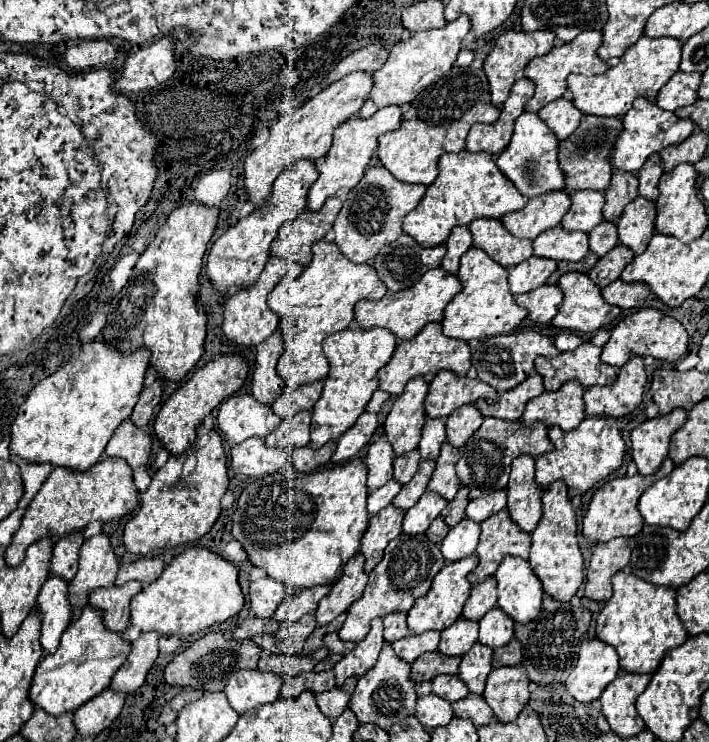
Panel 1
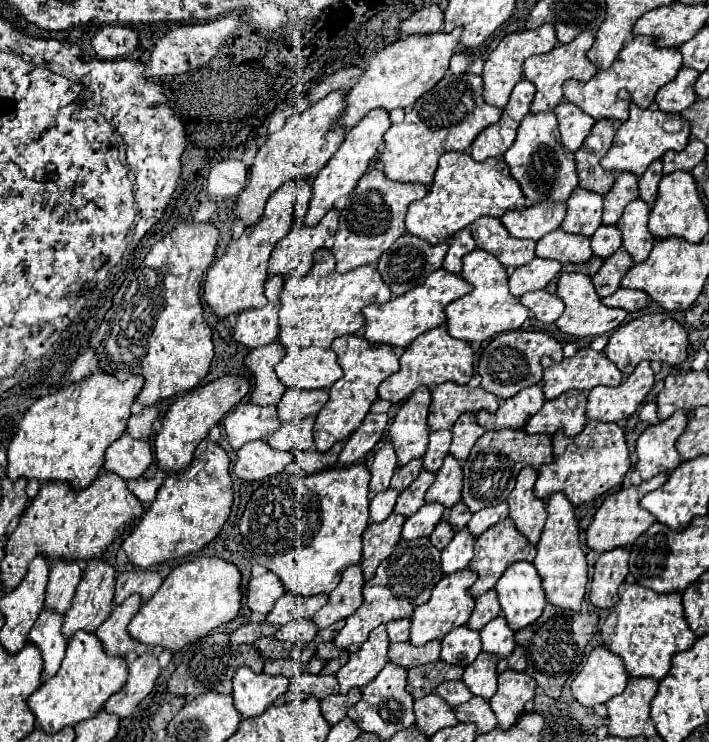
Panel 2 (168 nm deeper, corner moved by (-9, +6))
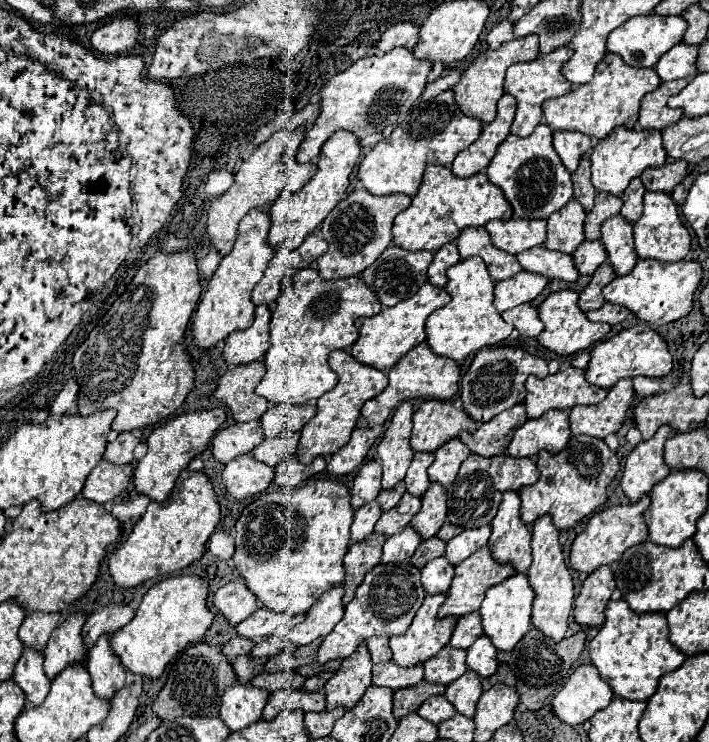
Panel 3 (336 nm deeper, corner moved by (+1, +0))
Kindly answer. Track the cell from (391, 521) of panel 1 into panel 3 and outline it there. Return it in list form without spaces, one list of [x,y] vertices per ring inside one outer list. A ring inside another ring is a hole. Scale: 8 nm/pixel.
[[[372,532],[366,540],[360,540],[360,542],[354,542],[346,556],[344,556],[344,566],[346,566],[346,578],[344,578],[344,598],[342,602],[348,604],[354,594],[356,594],[356,588],[360,586],[360,582],[364,580],[364,574],[368,570],[372,570],[376,564],[380,564],[382,560],[382,546],[386,542],[386,534],[378,534],[378,532]]]

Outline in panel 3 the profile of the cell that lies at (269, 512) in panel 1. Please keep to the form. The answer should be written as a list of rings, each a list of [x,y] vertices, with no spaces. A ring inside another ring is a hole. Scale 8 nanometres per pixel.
[[[308,480],[304,486],[294,490],[262,492],[256,496],[240,514],[234,526],[236,552],[232,556],[236,570],[246,580],[246,586],[256,598],[274,612],[300,614],[308,612],[310,606],[332,586],[344,580],[344,554],[350,546],[350,526],[354,508],[350,504],[350,490],[340,480]]]

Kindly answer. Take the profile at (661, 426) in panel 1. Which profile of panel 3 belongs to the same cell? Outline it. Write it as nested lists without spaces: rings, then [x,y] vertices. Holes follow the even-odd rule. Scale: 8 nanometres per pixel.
[[[662,426],[650,440],[642,440],[628,454],[620,486],[630,502],[636,502],[642,494],[648,494],[656,482],[670,474],[670,468],[664,462],[664,442],[670,432],[670,426]]]

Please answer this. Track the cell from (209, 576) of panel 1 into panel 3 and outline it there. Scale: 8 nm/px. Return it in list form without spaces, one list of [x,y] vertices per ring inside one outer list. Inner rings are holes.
[[[178,574],[156,582],[140,602],[136,616],[124,628],[116,630],[110,638],[114,654],[122,664],[140,676],[158,678],[168,662],[188,644],[206,634],[214,614],[208,608],[208,584],[194,574]]]

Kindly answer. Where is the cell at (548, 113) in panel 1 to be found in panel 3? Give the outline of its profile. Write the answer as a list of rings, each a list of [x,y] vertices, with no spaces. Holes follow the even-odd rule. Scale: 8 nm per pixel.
[[[570,130],[554,132],[554,150],[558,152],[568,172],[574,172],[578,168],[580,156],[588,152],[588,148],[590,148],[590,136],[582,132],[570,132]]]

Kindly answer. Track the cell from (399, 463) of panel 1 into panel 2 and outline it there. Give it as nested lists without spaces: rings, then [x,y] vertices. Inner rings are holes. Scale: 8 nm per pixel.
[[[420,458],[418,460],[412,460],[410,464],[406,464],[402,468],[396,468],[396,472],[392,476],[392,482],[390,482],[390,488],[396,490],[396,492],[406,490],[418,478],[420,470],[422,470],[422,460]]]

